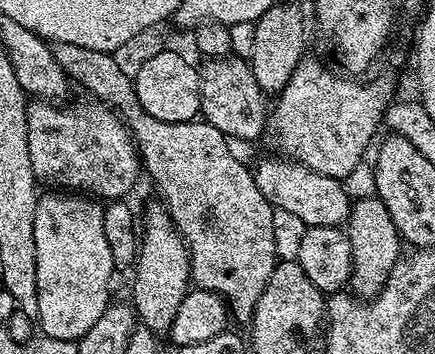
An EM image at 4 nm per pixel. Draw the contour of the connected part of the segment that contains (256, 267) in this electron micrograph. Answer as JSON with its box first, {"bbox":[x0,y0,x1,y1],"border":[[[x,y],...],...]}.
{"bbox":[51,42,278,325],"border":[[[55,42],[51,45],[54,58],[57,59],[58,64],[68,76],[69,81],[73,85],[81,84],[82,87],[88,91],[89,97],[95,98],[111,108],[113,112],[117,113],[121,120],[128,128],[128,132],[132,135],[132,141],[136,144],[136,150],[140,157],[140,163],[146,176],[156,183],[156,192],[159,199],[162,201],[165,208],[168,209],[172,219],[176,222],[176,229],[180,231],[180,237],[184,239],[184,245],[188,248],[190,254],[190,270],[192,271],[192,284],[198,288],[205,288],[208,292],[218,294],[224,299],[225,304],[233,321],[236,320],[240,324],[247,325],[251,321],[254,314],[254,306],[258,306],[258,298],[262,298],[262,290],[266,290],[266,282],[270,282],[270,274],[274,274],[278,263],[278,255],[276,256],[276,220],[274,209],[268,199],[262,194],[262,190],[258,190],[256,185],[256,177],[253,169],[248,168],[239,160],[238,157],[232,153],[233,145],[230,143],[229,137],[222,134],[222,130],[218,130],[214,126],[205,124],[199,119],[191,120],[190,122],[158,122],[158,118],[154,118],[150,114],[146,114],[146,110],[142,110],[142,102],[138,102],[138,94],[136,93],[136,85],[133,77],[124,73],[124,68],[115,59],[117,58],[111,52],[103,52],[102,50],[90,50],[87,46],[74,46],[74,42]]]}

